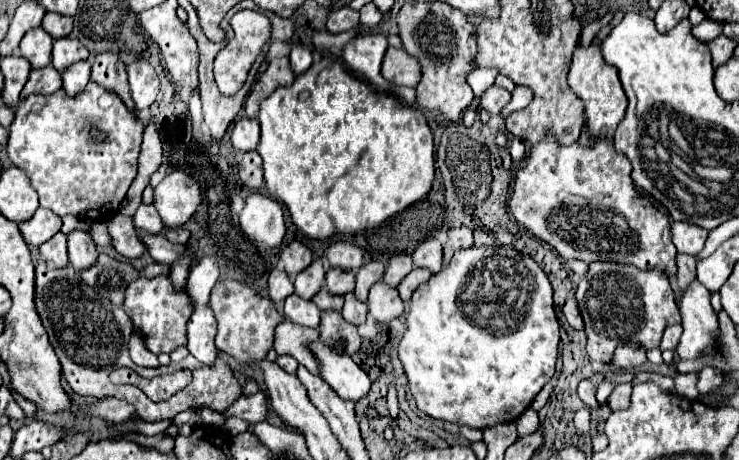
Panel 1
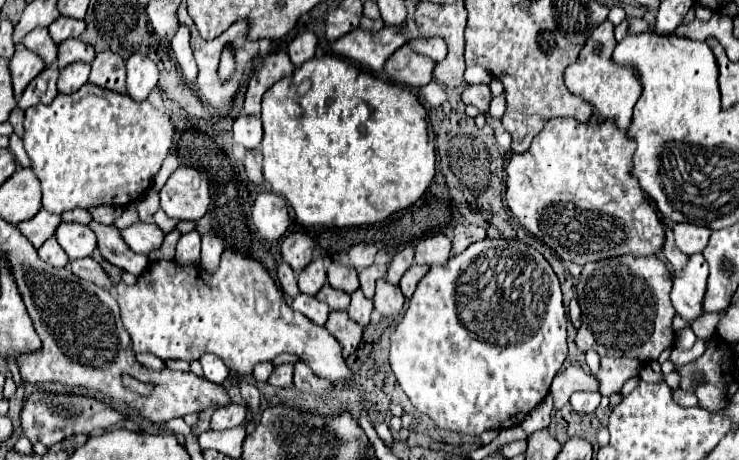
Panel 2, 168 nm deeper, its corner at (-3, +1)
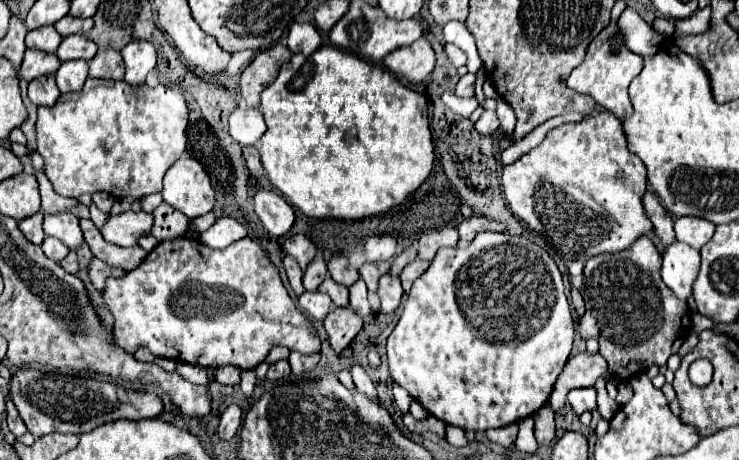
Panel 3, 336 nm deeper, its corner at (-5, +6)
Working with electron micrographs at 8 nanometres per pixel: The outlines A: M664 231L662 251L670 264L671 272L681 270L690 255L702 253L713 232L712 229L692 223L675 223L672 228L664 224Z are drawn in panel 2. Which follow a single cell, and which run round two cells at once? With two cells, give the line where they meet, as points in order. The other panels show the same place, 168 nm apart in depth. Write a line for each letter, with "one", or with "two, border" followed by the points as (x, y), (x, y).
A: two, border (672, 228), (676, 246), (688, 256)

